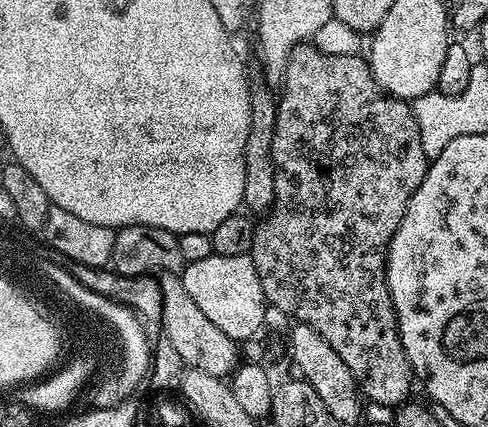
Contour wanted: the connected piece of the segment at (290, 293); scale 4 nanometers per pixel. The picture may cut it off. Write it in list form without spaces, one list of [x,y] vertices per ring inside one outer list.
[[[308,42],[297,44],[289,54],[285,79],[279,84],[280,93],[277,102],[277,132],[273,143],[274,161],[274,201],[272,207],[262,218],[262,223],[255,226],[253,238],[253,264],[259,273],[259,285],[263,285],[265,302],[270,308],[290,315],[290,320],[306,323],[339,353],[343,365],[351,369],[357,386],[364,398],[370,403],[378,403],[396,409],[410,398],[415,388],[415,376],[407,361],[407,353],[401,344],[397,316],[393,314],[393,302],[389,296],[389,286],[385,280],[385,253],[389,242],[399,229],[399,221],[403,221],[403,213],[407,213],[407,205],[419,189],[423,177],[427,173],[431,160],[423,153],[423,141],[419,141],[419,125],[413,116],[413,108],[404,99],[389,95],[377,84],[371,73],[368,62],[360,54],[356,55],[325,55],[315,45]]]

